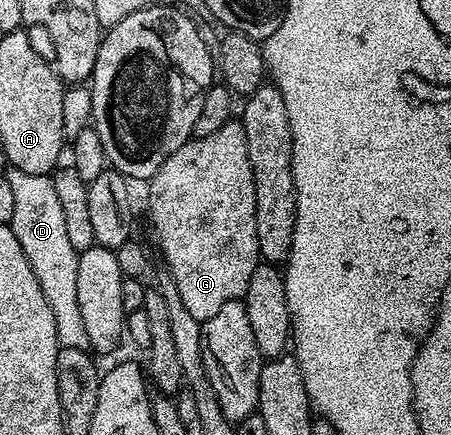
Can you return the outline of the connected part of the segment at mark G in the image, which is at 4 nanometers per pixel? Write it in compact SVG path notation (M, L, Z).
M229 121L218 129L218 133L210 133L210 137L191 138L187 143L183 143L162 166L154 172L148 187L148 215L152 218L152 227L156 230L156 239L160 242L160 251L164 254L163 266L174 277L174 285L178 285L178 293L182 296L182 305L190 313L190 317L198 320L209 319L226 305L226 301L235 299L243 300L246 289L250 285L250 277L254 274L254 269L262 261L260 250L258 249L258 229L256 228L256 190L254 189L254 173L250 169L250 153L246 149L246 133L243 122Z

